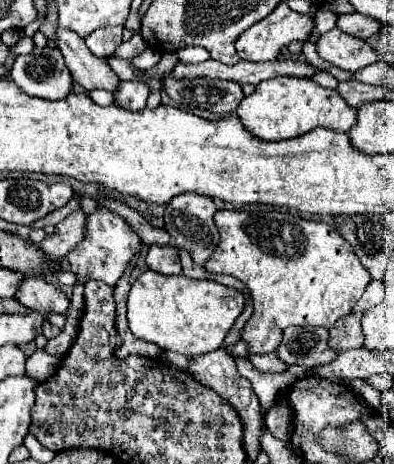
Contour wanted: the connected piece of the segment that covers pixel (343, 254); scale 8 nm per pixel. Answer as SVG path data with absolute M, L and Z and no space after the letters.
M218 211L214 215L214 223L218 225L220 243L204 269L210 275L232 275L248 285L254 299L254 313L240 333L242 339L248 341L250 353L264 355L276 351L282 341L282 331L288 325L318 325L332 329L340 317L352 313L352 307L372 281L370 273L366 273L362 263L358 263L348 241L342 239L328 223L308 221L284 211Z

